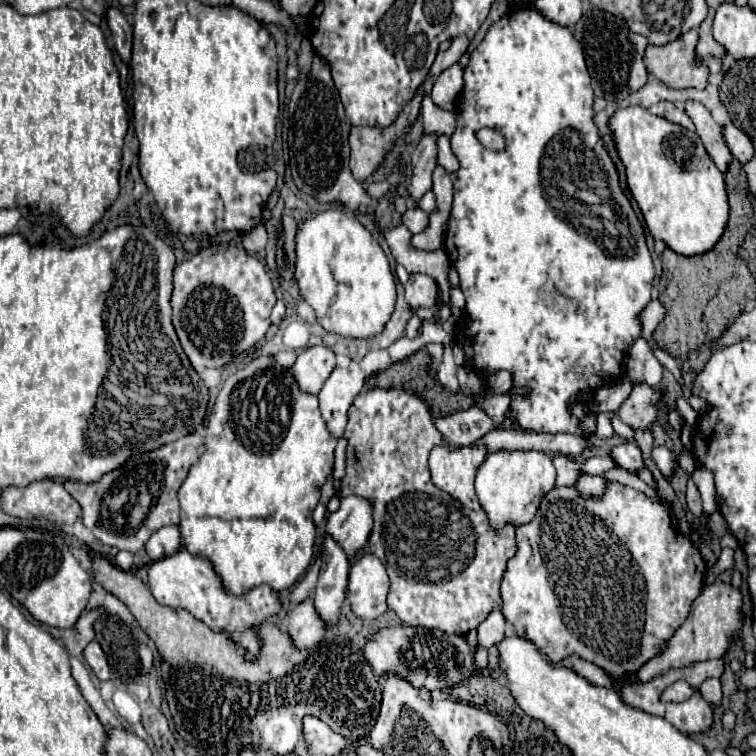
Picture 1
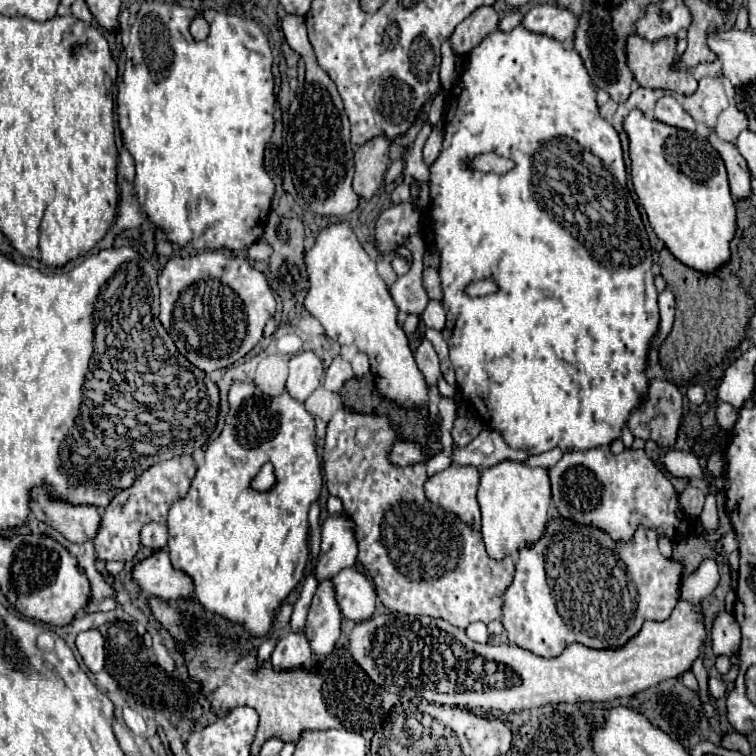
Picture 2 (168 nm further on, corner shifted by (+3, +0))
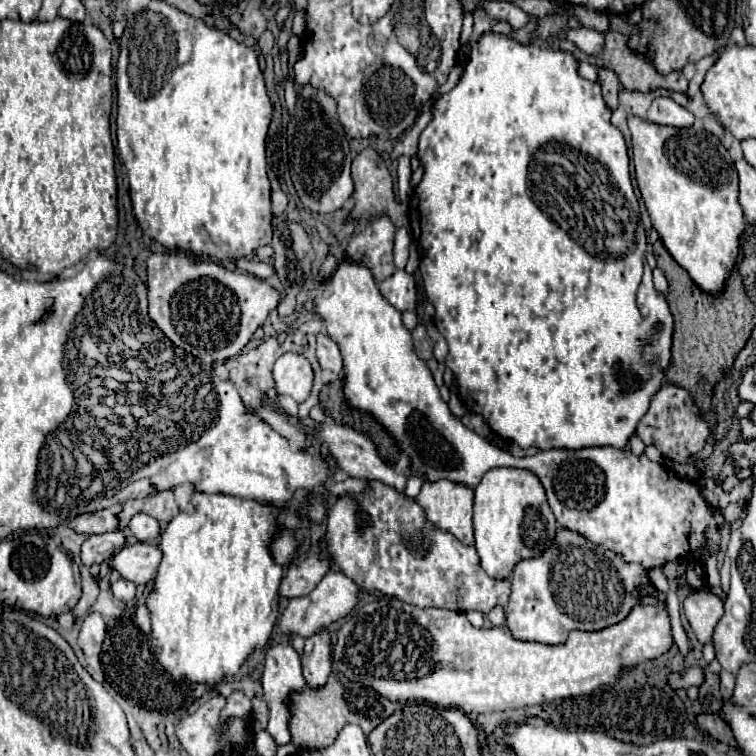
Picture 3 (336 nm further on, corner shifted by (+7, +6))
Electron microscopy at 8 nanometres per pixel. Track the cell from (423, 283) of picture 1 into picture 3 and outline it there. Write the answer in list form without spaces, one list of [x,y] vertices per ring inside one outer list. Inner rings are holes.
[[[396,270],[378,286],[382,296],[400,312],[416,308],[416,284],[406,270]]]

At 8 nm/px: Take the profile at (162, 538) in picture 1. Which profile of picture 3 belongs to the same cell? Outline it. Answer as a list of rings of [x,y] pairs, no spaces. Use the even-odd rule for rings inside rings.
[[[136,514],[130,522],[130,532],[140,540],[140,542],[154,542],[160,536],[160,524],[156,518],[148,514]]]

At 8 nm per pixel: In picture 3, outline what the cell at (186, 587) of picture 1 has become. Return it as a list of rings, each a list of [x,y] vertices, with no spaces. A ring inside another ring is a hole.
[[[136,542],[124,546],[118,554],[110,558],[110,568],[116,568],[122,578],[134,584],[148,584],[158,572],[162,552],[154,544]]]

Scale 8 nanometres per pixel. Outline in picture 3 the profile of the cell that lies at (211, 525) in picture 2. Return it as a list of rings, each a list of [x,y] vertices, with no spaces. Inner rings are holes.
[[[194,490],[192,494],[192,504],[194,504],[194,512],[180,512],[178,516],[174,516],[170,520],[170,524],[166,526],[166,530],[160,536],[160,550],[164,554],[156,580],[154,580],[154,588],[148,596],[148,610],[152,616],[152,636],[154,640],[160,644],[162,652],[156,654],[158,662],[176,678],[182,680],[192,680],[192,682],[206,682],[206,684],[216,684],[222,678],[230,678],[238,672],[238,668],[246,662],[246,658],[256,650],[262,648],[274,628],[274,622],[278,618],[278,604],[280,604],[280,582],[284,578],[284,568],[280,564],[274,562],[272,552],[270,552],[270,544],[272,540],[280,534],[280,530],[284,528],[284,520],[288,516],[288,512],[284,508],[278,508],[274,504],[268,502],[256,502],[256,500],[244,500],[244,498],[236,498],[236,496],[226,496],[226,494],[204,494],[200,490]]]

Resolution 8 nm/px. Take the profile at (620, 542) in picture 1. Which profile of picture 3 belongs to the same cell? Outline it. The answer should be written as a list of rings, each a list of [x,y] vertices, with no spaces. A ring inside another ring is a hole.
[[[560,528],[548,550],[514,566],[512,594],[504,608],[506,626],[514,638],[564,644],[570,630],[596,632],[622,622],[646,594],[656,592],[644,566],[628,564],[620,554],[600,546],[586,546],[586,542],[582,534]]]

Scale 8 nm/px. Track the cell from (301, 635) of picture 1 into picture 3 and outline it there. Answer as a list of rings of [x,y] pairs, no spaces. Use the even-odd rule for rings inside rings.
[[[282,640],[274,646],[268,648],[266,658],[264,658],[264,672],[260,678],[262,686],[264,686],[264,698],[268,702],[270,708],[270,720],[266,726],[266,732],[274,738],[274,742],[280,744],[288,744],[290,742],[290,732],[288,732],[288,718],[290,718],[290,710],[286,706],[286,698],[292,690],[302,690],[306,686],[304,676],[302,676],[302,664],[300,664],[300,654],[294,650],[290,640]]]

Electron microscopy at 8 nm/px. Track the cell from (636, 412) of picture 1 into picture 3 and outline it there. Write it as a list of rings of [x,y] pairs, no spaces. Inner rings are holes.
[[[664,384],[650,402],[648,412],[642,416],[636,428],[636,436],[644,444],[654,444],[664,456],[676,460],[676,462],[686,462],[688,456],[696,454],[702,450],[706,436],[710,434],[710,428],[704,420],[700,420],[700,410],[692,402],[690,394],[674,384]]]

